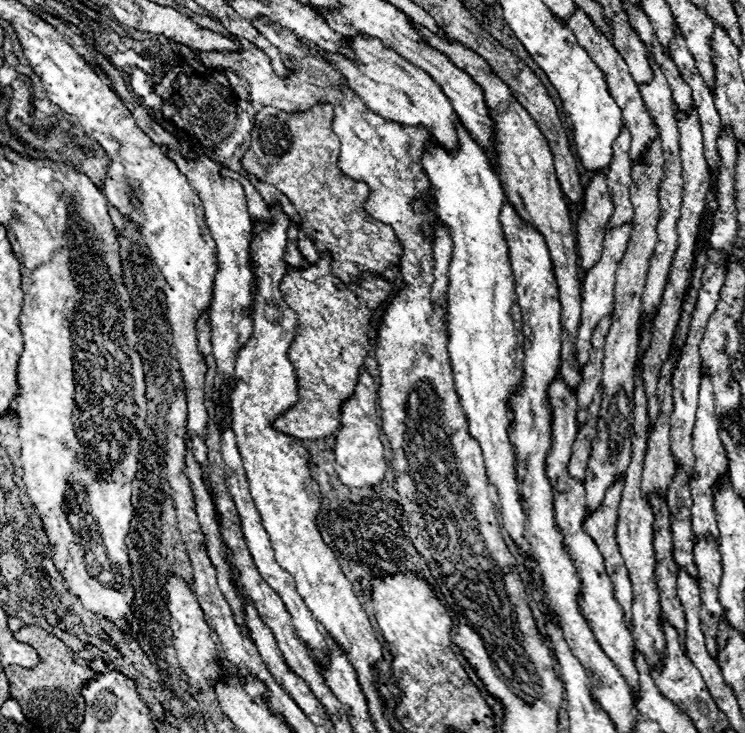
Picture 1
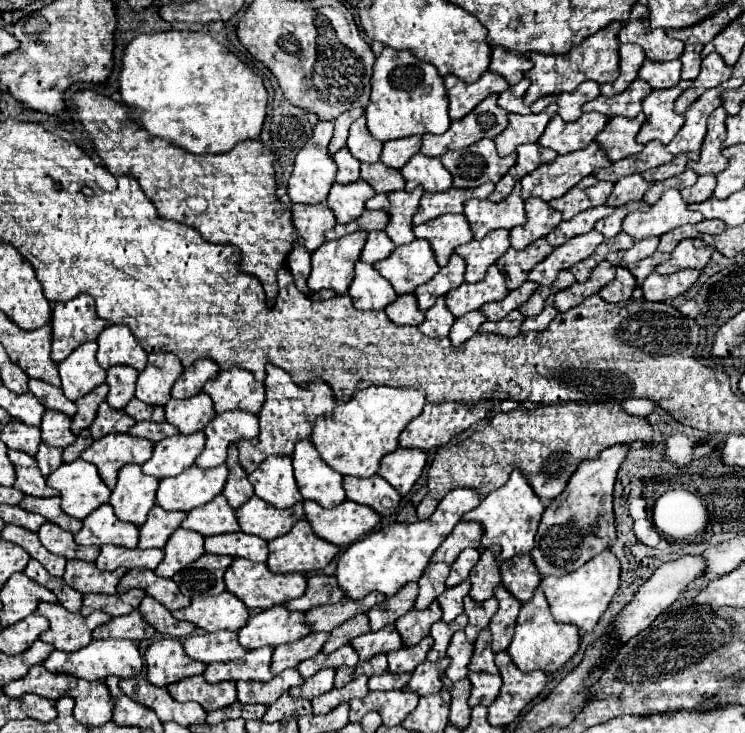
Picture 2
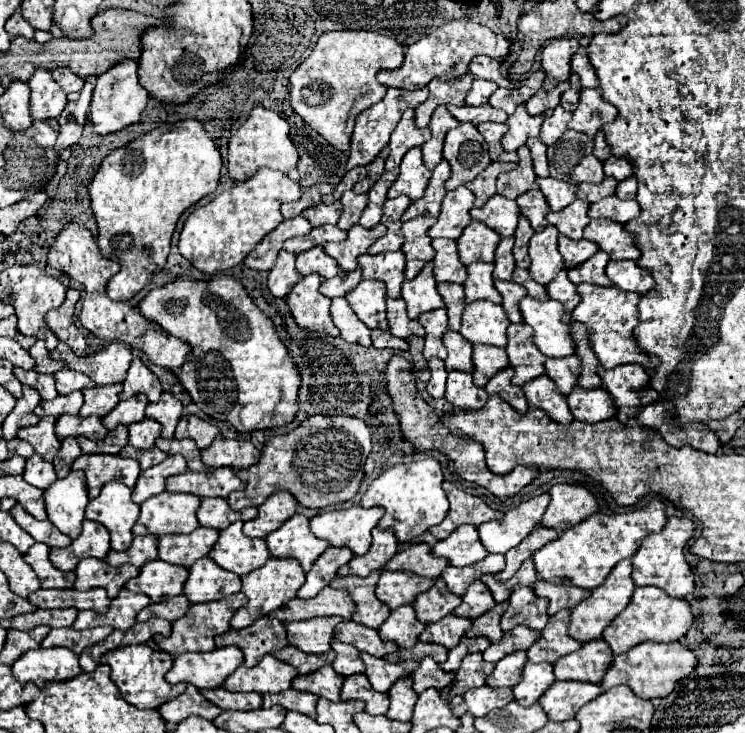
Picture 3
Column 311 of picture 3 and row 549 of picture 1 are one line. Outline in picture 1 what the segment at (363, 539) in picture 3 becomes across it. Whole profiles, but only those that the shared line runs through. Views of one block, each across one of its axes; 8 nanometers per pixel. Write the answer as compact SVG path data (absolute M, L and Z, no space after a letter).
M458 124L458 140L460 148L458 152L450 154L446 152L438 142L434 142L434 148L426 150L422 164L424 170L436 190L436 214L440 222L450 230L454 250L448 270L448 332L450 332L450 362L454 370L454 382L456 392L460 394L460 402L464 406L464 412L468 414L468 428L472 430L472 436L478 440L482 448L482 456L486 462L486 474L488 480L496 486L500 496L500 518L502 526L508 530L512 540L518 544L522 554L530 552L530 546L524 544L524 510L518 496L518 488L514 482L514 448L508 438L508 424L512 420L512 412L508 410L508 396L510 392L516 392L522 380L522 324L520 324L520 308L516 304L514 294L514 278L508 264L508 248L504 240L504 232L500 226L500 210L506 200L504 190L500 186L498 176L494 174L486 154L482 148L472 140L470 132Z

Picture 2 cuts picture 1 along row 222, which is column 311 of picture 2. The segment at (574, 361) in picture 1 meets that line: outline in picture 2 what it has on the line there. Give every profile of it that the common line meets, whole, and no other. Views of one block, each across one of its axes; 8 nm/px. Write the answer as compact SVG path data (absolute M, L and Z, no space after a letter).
M300 520L288 534L268 542L268 568L278 574L322 570L340 552L338 546L318 540L312 534L308 520Z

